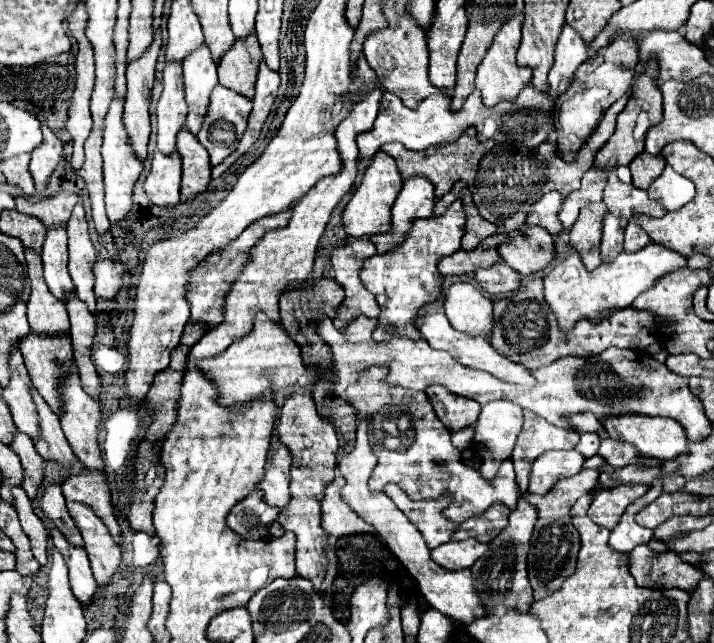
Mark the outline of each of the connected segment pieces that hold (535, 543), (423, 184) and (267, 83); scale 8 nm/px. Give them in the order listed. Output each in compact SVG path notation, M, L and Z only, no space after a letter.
M581 470L579 474L571 478L561 478L555 488L551 488L547 494L531 494L525 492L525 500L533 504L539 512L535 532L531 538L531 554L529 554L529 582L533 588L535 600L541 600L561 588L561 584L573 574L573 568L577 566L577 552L579 552L579 532L571 524L569 510L581 498L583 494L589 494L599 480L599 470Z
M413 176L405 180L403 190L399 192L393 210L391 210L391 230L383 234L373 234L371 240L377 246L377 252L393 250L405 238L405 232L411 228L411 220L429 218L435 208L435 186L423 176Z
M265 62L259 64L259 72L257 72L257 82L255 82L255 96L253 96L253 110L249 114L249 124L247 124L247 130L237 146L237 150L227 156L221 164L213 166L213 178L221 176L243 152L247 152L251 148L251 144L259 138L259 132L263 128L263 122L265 118L269 116L269 110L275 102L275 96L277 96L277 88L279 88L279 74L273 72L271 68L267 68Z

